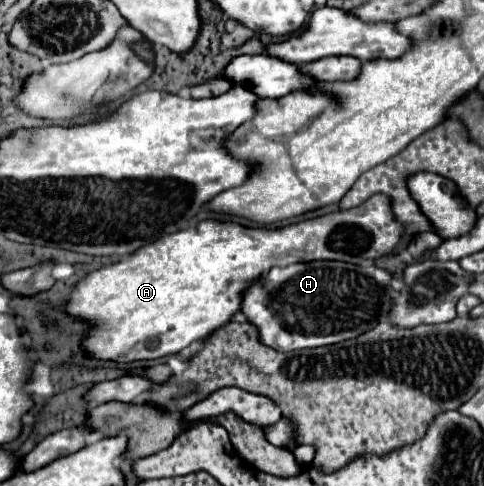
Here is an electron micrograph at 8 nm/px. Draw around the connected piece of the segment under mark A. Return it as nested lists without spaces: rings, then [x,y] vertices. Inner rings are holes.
[[[372,195],[370,199],[366,199],[362,205],[358,207],[352,207],[352,209],[346,209],[346,211],[334,211],[334,213],[326,213],[326,215],[320,215],[320,217],[314,217],[314,219],[306,219],[306,221],[298,221],[298,223],[292,223],[292,225],[286,225],[286,227],[280,227],[280,229],[268,229],[268,227],[244,227],[236,221],[222,221],[222,219],[204,219],[200,221],[196,227],[188,227],[188,229],[182,229],[178,233],[170,233],[162,239],[158,239],[158,243],[150,243],[146,247],[140,247],[136,253],[132,253],[130,257],[124,257],[122,261],[114,263],[114,265],[108,265],[108,267],[102,267],[102,269],[96,269],[92,273],[88,273],[84,277],[82,283],[76,285],[76,289],[70,293],[68,297],[68,305],[66,309],[72,313],[72,315],[78,315],[78,317],[84,317],[92,323],[96,323],[98,327],[90,333],[90,337],[84,341],[84,347],[86,351],[90,351],[94,357],[100,357],[100,359],[114,359],[117,364],[128,364],[135,361],[142,361],[142,359],[156,359],[156,357],[166,357],[166,355],[172,355],[172,353],[180,353],[182,349],[186,349],[192,341],[196,339],[202,339],[206,335],[210,335],[212,331],[220,329],[222,325],[230,323],[232,317],[240,311],[242,307],[242,299],[244,299],[244,291],[260,281],[264,275],[268,275],[268,271],[278,265],[278,267],[286,267],[286,265],[292,265],[292,263],[310,263],[310,261],[318,261],[318,259],[336,259],[336,261],[346,261],[346,263],[362,263],[362,259],[366,261],[376,261],[388,253],[394,251],[394,247],[398,243],[402,243],[406,235],[406,223],[400,223],[392,211],[392,203],[390,203],[390,197],[388,195]]]

